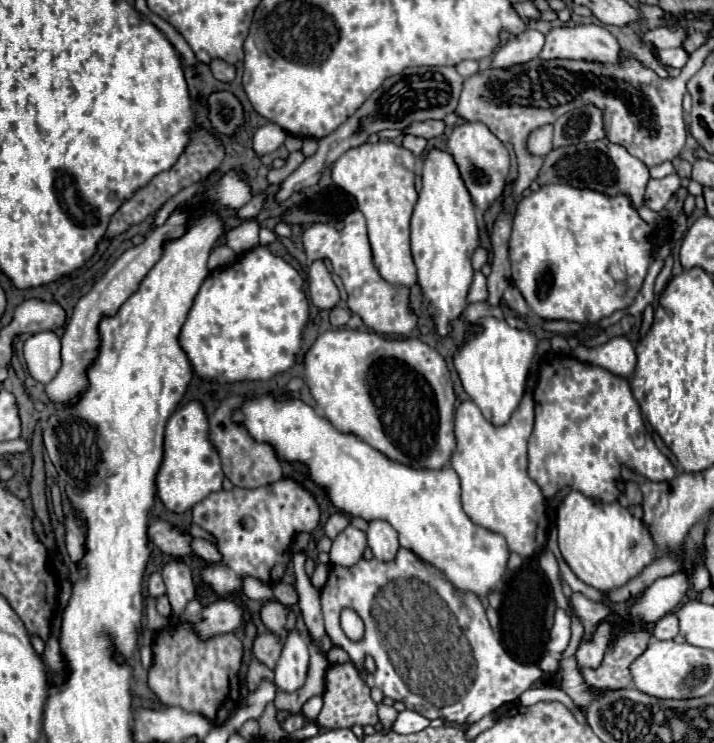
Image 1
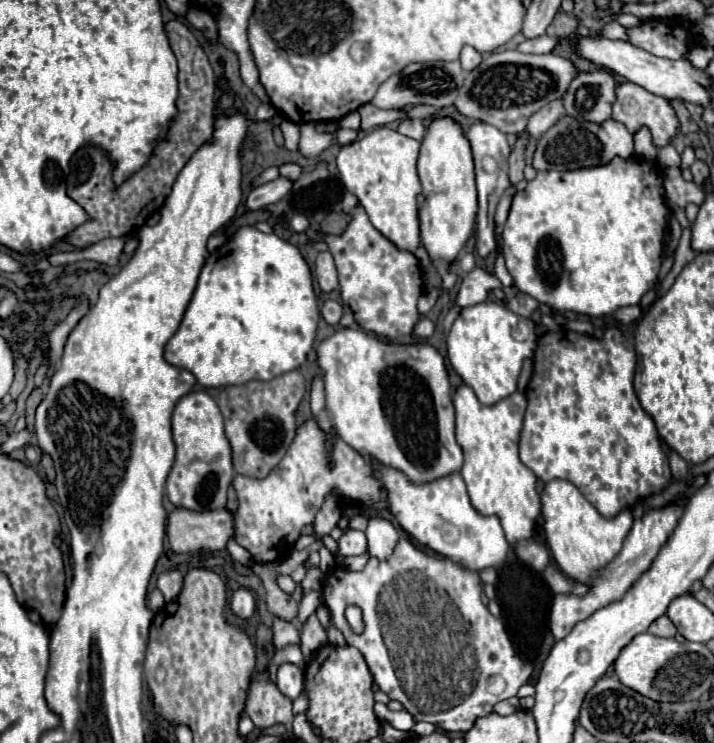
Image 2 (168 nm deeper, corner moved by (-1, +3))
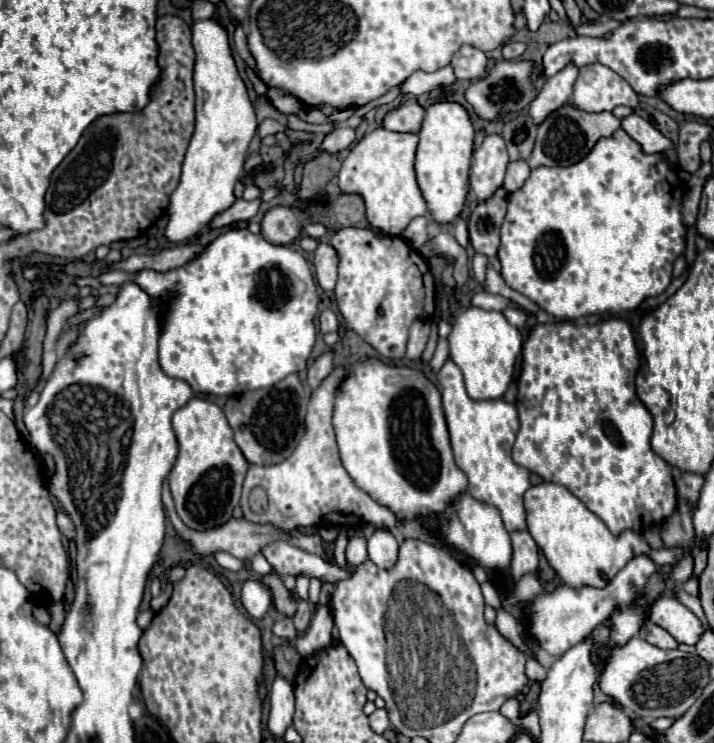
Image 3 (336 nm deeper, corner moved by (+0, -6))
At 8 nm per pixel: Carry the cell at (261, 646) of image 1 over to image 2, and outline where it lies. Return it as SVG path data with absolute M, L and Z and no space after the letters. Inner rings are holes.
M275 619L273 621L273 643L275 643L275 647L277 649L281 649L281 647L287 647L287 645L291 645L291 643L295 643L295 645L299 645L299 631L297 631L297 627L293 625L293 623L289 623L289 621L283 621L283 619Z

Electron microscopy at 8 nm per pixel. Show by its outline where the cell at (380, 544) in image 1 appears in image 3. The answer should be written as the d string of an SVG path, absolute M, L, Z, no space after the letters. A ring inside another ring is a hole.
M374 530L368 538L368 558L378 568L392 568L398 560L398 542L388 530Z

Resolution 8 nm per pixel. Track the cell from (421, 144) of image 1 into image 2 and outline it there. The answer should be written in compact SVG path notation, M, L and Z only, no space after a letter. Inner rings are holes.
M403 119L399 123L399 129L397 131L403 133L403 135L407 135L407 137L413 137L417 141L421 141L423 135L425 135L425 127L423 127L423 121L421 119Z

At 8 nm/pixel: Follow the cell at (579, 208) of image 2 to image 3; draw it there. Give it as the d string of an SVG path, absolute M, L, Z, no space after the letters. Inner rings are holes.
M618 130L618 134L614 134L614 138L602 138L602 142L598 142L598 146L594 146L594 150L582 162L578 162L574 166L566 166L566 168L540 166L538 170L532 170L526 184L520 190L510 194L508 214L506 214L502 230L500 230L500 250L498 250L502 278L512 290L528 296L542 310L546 310L548 314L552 314L556 318L576 320L576 318L592 316L592 314L604 316L604 314L620 314L620 312L636 310L646 298L658 296L660 292L664 292L668 288L668 284L672 280L672 262L676 260L676 256L680 256L684 252L684 234L686 232L684 232L682 214L680 214L682 196L684 196L684 182L678 178L678 172L676 172L676 182L674 182L674 170L670 170L664 154L644 154L640 150L640 146L624 130Z

